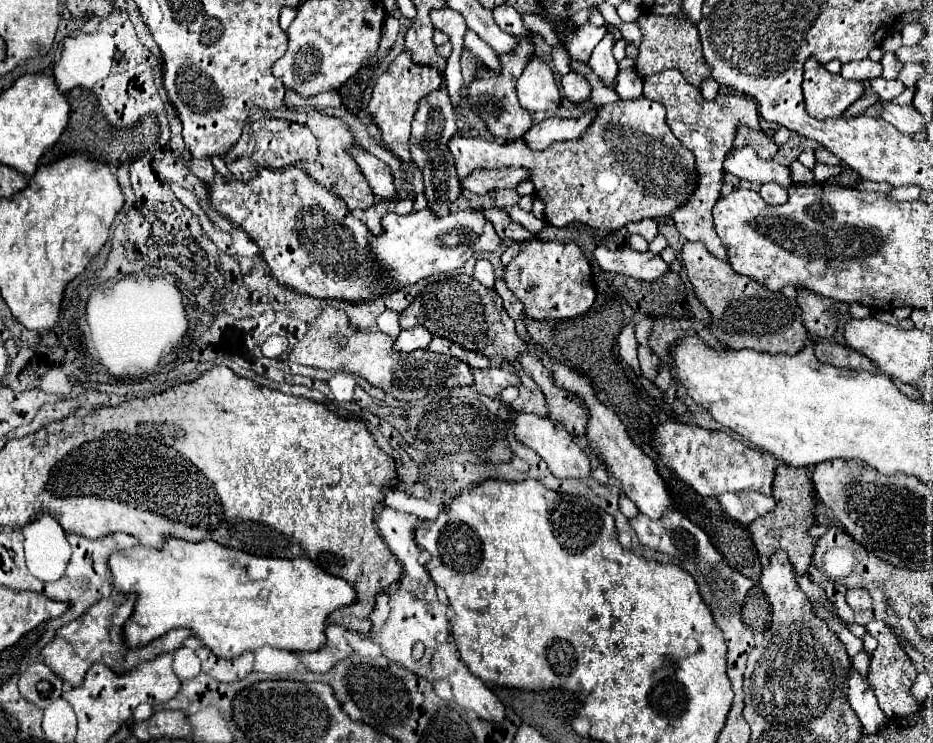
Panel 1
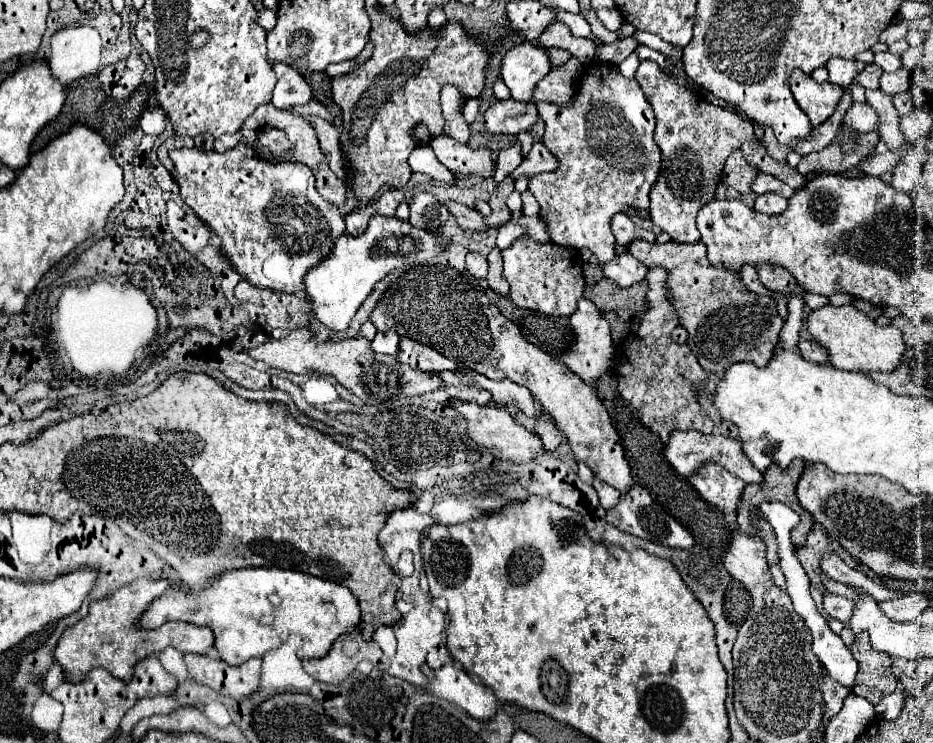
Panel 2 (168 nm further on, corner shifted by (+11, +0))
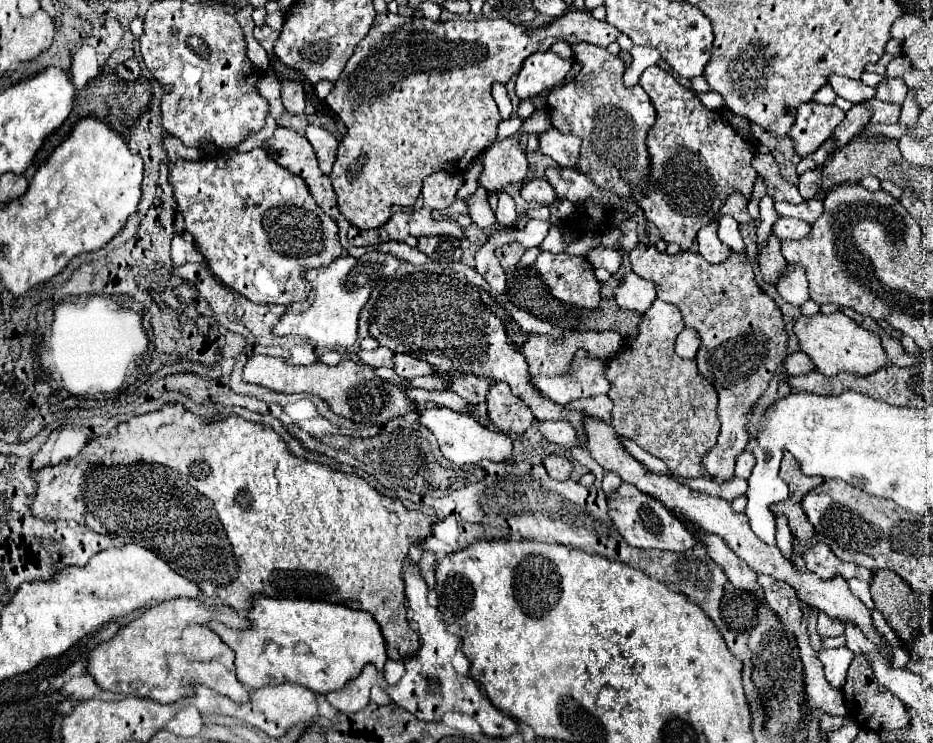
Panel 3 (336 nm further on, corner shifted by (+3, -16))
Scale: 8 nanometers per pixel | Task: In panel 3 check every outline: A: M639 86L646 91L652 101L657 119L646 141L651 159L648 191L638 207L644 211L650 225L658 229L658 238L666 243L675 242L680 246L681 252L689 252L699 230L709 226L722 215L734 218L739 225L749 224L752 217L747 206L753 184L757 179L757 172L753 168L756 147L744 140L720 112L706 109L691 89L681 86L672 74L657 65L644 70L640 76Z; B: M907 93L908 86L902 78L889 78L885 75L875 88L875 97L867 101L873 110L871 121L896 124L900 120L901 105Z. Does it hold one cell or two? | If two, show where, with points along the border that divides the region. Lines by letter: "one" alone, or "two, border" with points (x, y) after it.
A: two, border (748, 199), (740, 191), (732, 191), (716, 212), (715, 218)
B: two, border (874, 97), (887, 101), (900, 105)

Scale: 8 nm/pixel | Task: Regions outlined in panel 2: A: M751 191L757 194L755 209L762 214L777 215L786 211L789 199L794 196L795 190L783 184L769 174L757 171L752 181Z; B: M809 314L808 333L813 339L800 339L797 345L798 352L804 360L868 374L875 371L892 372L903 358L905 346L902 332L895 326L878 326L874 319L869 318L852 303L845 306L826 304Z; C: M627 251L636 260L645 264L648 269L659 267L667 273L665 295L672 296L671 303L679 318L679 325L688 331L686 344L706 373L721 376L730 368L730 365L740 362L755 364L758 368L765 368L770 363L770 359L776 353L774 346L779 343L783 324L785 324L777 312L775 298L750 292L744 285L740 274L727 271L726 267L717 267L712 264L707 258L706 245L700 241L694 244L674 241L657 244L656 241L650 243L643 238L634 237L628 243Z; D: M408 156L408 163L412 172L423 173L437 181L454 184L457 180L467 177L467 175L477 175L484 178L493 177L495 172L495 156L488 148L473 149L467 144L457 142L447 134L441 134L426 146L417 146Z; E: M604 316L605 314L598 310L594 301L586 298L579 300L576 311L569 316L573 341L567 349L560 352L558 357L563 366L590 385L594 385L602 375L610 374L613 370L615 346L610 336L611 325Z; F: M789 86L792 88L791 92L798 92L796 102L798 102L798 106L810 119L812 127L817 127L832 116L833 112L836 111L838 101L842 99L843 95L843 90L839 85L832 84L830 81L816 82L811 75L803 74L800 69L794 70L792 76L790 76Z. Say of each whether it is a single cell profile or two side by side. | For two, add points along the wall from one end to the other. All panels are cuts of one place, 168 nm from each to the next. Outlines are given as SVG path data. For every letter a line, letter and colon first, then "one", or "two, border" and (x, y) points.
A: two, border (757, 195), (772, 192), (788, 199)
B: two, border (812, 339), (825, 349), (828, 363)
C: one
D: two, border (429, 143), (435, 157), (457, 179)
E: one
F: one

